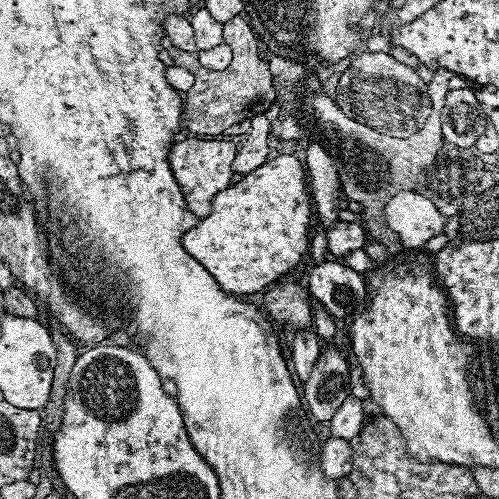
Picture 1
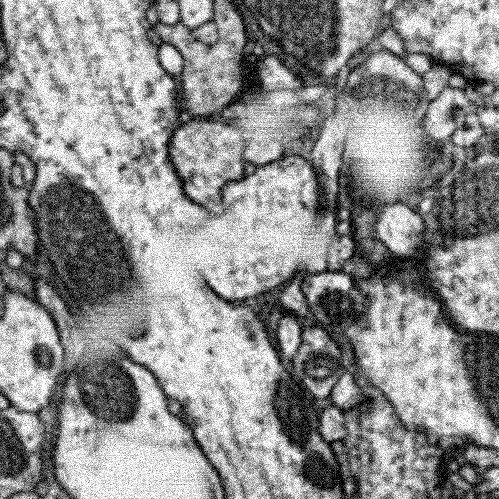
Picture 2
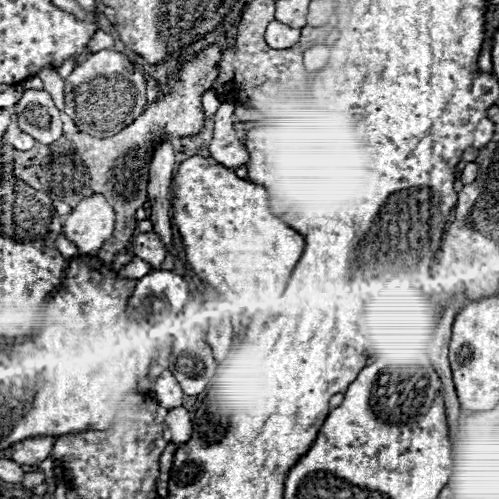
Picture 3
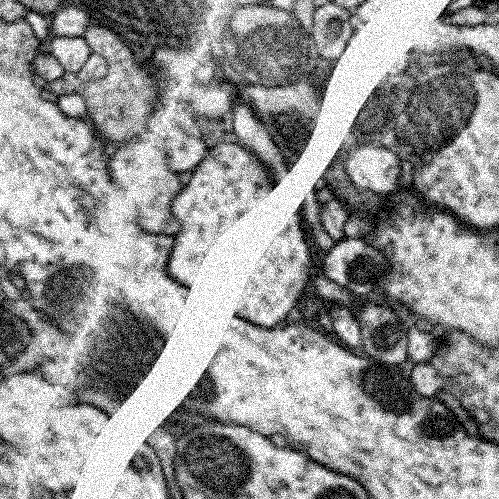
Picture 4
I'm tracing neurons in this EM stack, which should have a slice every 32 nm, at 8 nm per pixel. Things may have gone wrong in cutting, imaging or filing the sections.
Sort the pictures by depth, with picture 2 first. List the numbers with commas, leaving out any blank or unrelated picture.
2, 4, 3, 1

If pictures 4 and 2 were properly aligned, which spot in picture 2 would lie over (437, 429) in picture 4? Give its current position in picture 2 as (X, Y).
(318, 475)

